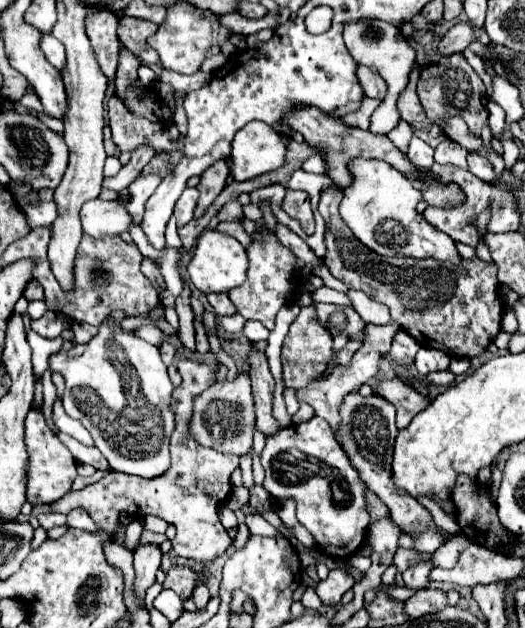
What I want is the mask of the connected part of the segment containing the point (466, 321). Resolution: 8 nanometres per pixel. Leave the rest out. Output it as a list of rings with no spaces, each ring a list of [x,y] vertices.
[[[331,183],[321,191],[319,213],[325,219],[325,263],[333,277],[343,281],[349,289],[363,291],[371,299],[385,303],[393,311],[393,319],[421,343],[423,347],[441,349],[453,357],[477,357],[501,331],[503,301],[497,295],[497,267],[481,259],[465,261],[469,275],[453,271],[449,263],[433,263],[433,259],[413,257],[381,257],[367,249],[339,215],[341,187]]]

